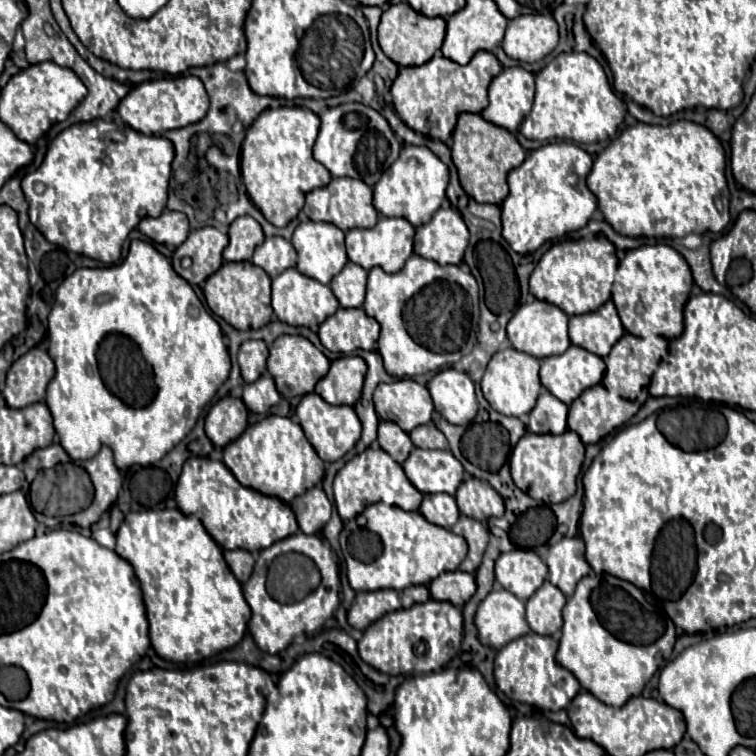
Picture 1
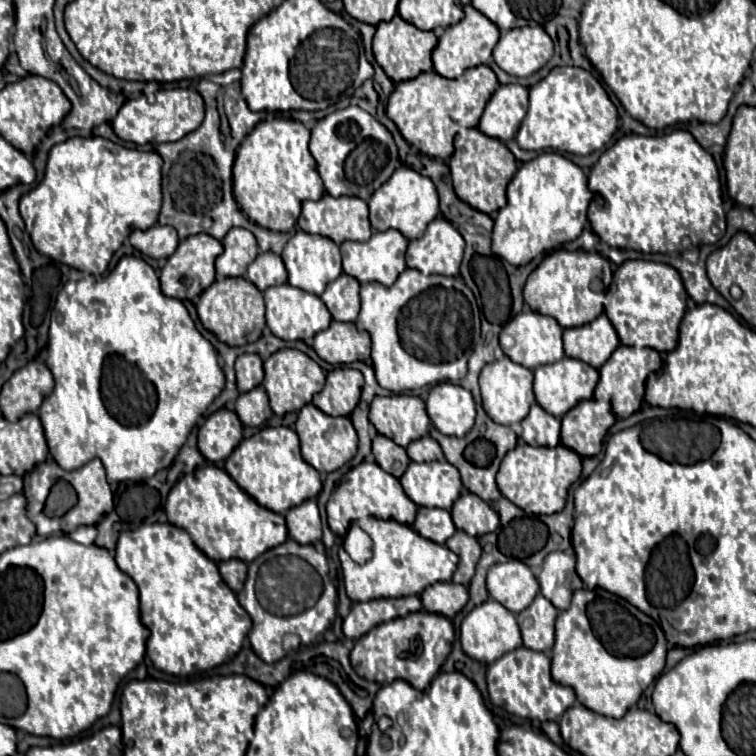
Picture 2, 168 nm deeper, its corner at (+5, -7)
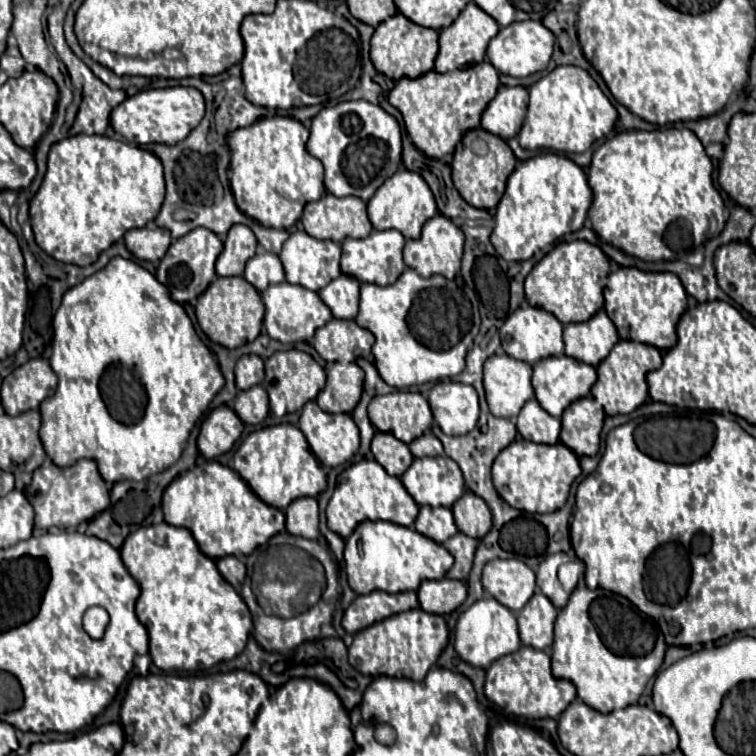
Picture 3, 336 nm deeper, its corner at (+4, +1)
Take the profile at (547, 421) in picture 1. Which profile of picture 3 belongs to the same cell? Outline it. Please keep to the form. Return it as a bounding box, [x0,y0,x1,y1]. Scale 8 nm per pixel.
[517,400,561,444]

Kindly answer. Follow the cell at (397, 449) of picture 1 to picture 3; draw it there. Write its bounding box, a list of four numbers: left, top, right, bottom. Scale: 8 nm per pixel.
[371,432,413,476]

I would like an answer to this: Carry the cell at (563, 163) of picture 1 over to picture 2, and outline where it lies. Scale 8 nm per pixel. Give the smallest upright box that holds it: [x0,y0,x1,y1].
[492,152,590,266]

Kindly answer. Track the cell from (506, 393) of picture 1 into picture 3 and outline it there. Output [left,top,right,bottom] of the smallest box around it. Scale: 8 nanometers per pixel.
[483,354,531,418]

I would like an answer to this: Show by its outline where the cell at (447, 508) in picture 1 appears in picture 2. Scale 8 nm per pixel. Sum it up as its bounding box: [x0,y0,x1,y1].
[412,508,456,544]

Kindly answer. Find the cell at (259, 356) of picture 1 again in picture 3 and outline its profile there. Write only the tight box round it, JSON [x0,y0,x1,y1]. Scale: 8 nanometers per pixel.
[235,354,265,390]

